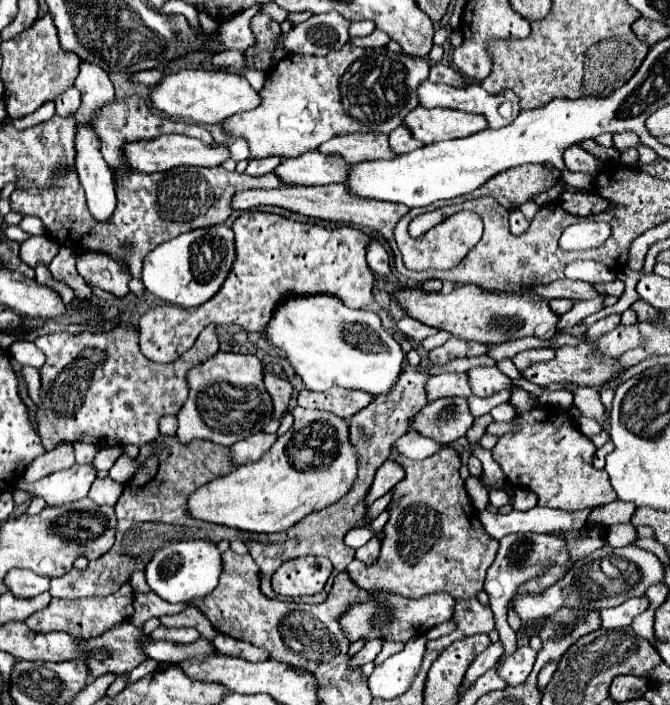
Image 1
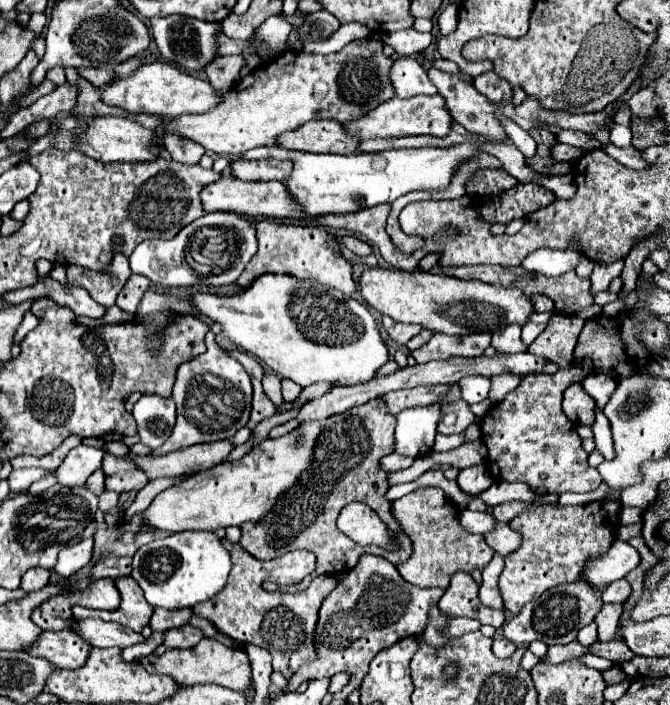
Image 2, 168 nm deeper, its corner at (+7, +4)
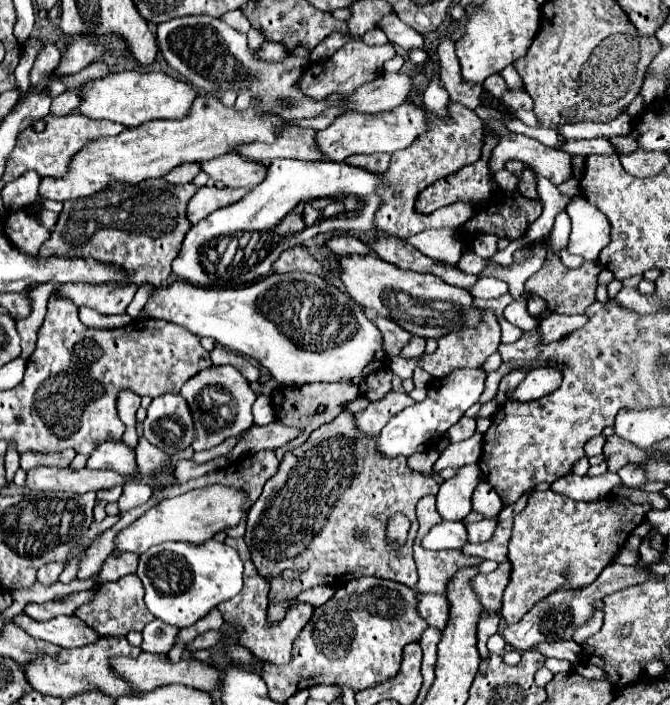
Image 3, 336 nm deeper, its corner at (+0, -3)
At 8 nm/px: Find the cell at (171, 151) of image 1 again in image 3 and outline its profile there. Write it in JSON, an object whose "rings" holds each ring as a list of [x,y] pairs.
{"rings":[[[71,112],[67,116],[53,116],[47,114],[43,118],[45,130],[35,132],[33,124],[29,124],[23,132],[17,136],[17,146],[9,154],[7,166],[5,166],[5,182],[13,182],[19,176],[23,176],[27,170],[35,170],[39,176],[63,176],[69,168],[69,160],[93,138],[99,136],[115,136],[125,130],[125,126],[109,122],[109,120],[91,120],[87,116],[81,116],[79,112]]]}

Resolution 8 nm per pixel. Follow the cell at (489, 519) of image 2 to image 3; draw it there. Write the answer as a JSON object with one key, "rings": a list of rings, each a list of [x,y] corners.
{"rings":[[[441,520],[441,524],[435,524],[429,534],[423,540],[423,546],[429,550],[449,550],[449,548],[461,548],[467,542],[467,530],[461,522],[449,522]]]}

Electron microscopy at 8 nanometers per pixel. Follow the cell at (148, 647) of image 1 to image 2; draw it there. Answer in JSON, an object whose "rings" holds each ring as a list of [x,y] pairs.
{"rings":[[[82,619],[74,621],[74,631],[82,635],[94,647],[118,647],[126,649],[138,643],[144,643],[146,637],[132,629],[126,629],[118,623],[106,623],[102,619]]]}

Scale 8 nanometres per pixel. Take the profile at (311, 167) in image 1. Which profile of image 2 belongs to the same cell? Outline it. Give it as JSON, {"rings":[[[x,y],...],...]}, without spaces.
{"rings":[[[234,159],[230,165],[232,165],[232,175],[240,181],[272,181],[272,179],[286,181],[286,177],[290,175],[290,161]]]}

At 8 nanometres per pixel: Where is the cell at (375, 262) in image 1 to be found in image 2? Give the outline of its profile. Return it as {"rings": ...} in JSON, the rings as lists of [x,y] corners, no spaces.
{"rings":[[[346,235],[346,237],[342,237],[342,243],[344,243],[352,253],[356,253],[356,255],[360,255],[360,257],[366,257],[366,255],[370,255],[370,253],[372,253],[372,247],[370,247],[368,243],[364,243],[364,241],[356,239],[356,237]]]}

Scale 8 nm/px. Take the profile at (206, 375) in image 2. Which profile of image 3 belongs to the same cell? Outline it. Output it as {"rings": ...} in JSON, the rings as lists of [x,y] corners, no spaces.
{"rings":[[[211,366],[207,370],[197,372],[189,382],[183,384],[181,396],[189,402],[195,420],[197,440],[191,444],[193,450],[207,450],[219,446],[223,440],[239,436],[241,432],[253,426],[251,406],[257,396],[251,390],[249,382],[233,366]]]}

